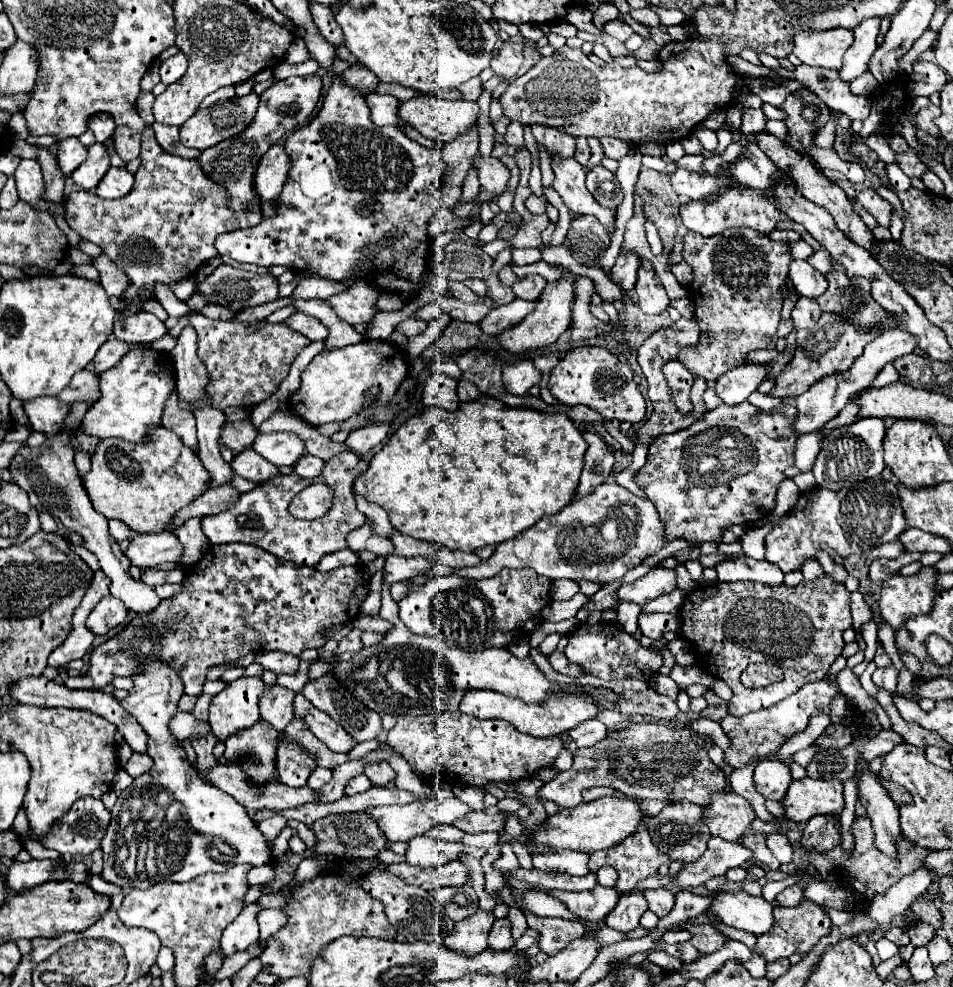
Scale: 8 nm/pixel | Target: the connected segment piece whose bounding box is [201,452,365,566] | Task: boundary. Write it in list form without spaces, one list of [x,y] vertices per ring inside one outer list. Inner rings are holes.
[[[339,452],[337,456],[325,462],[321,476],[317,476],[313,481],[299,478],[297,474],[289,474],[289,476],[277,474],[265,482],[259,482],[253,490],[243,492],[229,510],[213,516],[203,516],[201,518],[203,532],[211,544],[229,544],[229,542],[253,544],[297,566],[317,566],[323,554],[345,550],[347,534],[365,524],[365,516],[357,510],[355,494],[351,488],[353,480],[361,474],[359,462],[361,458],[355,452]],[[312,482],[333,488],[333,508],[317,520],[287,518],[287,506],[293,500],[293,496],[299,494]]]

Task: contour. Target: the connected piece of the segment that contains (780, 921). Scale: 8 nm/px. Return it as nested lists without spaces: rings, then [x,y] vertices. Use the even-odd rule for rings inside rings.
[[[805,900],[795,908],[774,908],[773,914],[775,926],[757,940],[757,948],[755,948],[755,952],[761,952],[767,962],[777,958],[789,958],[795,952],[807,954],[831,930],[831,918],[823,910],[823,906],[813,900]]]

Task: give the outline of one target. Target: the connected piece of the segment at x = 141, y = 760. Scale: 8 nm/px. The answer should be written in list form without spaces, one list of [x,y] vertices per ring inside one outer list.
[[[133,754],[133,756],[129,758],[129,762],[125,764],[125,772],[127,772],[131,778],[137,778],[137,776],[149,772],[149,766],[151,766],[151,764],[153,764],[153,760],[151,760],[147,754],[145,754],[145,756]]]

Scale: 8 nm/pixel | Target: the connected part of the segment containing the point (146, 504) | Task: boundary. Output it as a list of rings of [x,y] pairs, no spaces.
[[[151,428],[143,444],[105,438],[91,456],[91,470],[81,474],[81,482],[97,512],[109,520],[121,520],[139,534],[153,534],[167,528],[171,516],[207,490],[209,472],[183,440],[163,428]]]

